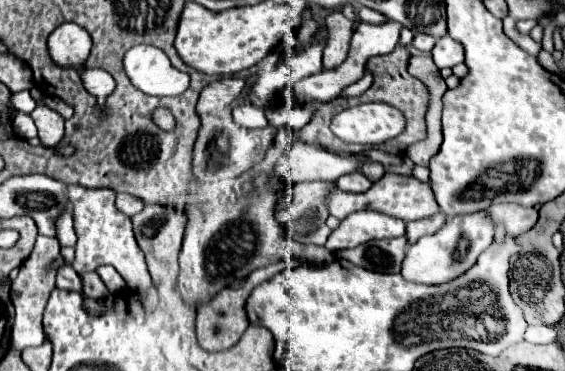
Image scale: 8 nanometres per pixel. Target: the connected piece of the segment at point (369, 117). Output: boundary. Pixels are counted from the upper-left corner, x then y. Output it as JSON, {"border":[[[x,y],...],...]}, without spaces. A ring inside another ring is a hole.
{"border":[[[382,102],[358,104],[354,108],[342,110],[332,118],[330,130],[344,142],[354,144],[384,144],[390,138],[396,138],[406,128],[404,114]]]}

